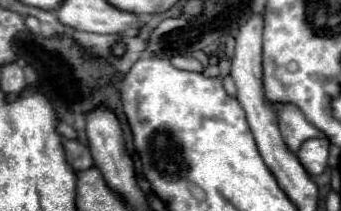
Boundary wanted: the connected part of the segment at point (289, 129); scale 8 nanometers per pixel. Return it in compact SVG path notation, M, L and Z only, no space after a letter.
M285 104L279 106L279 128L281 128L281 136L283 142L287 144L287 148L291 148L291 152L297 152L299 146L309 140L309 138L325 138L323 132L319 132L313 124L309 124L305 120L305 116L301 114L301 110L293 104Z

